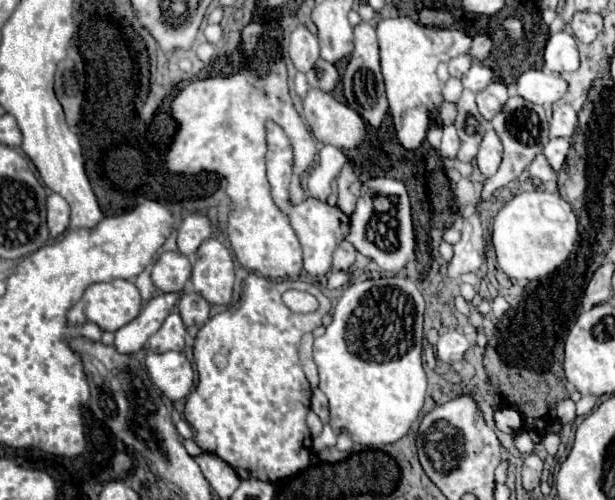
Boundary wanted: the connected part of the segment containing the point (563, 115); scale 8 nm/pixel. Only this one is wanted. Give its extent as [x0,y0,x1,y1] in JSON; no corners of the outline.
[551,104,577,138]

